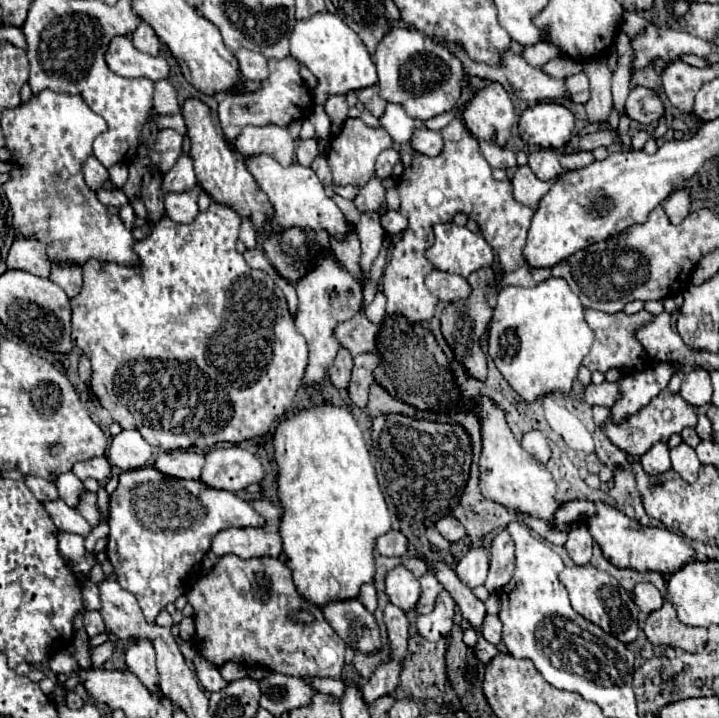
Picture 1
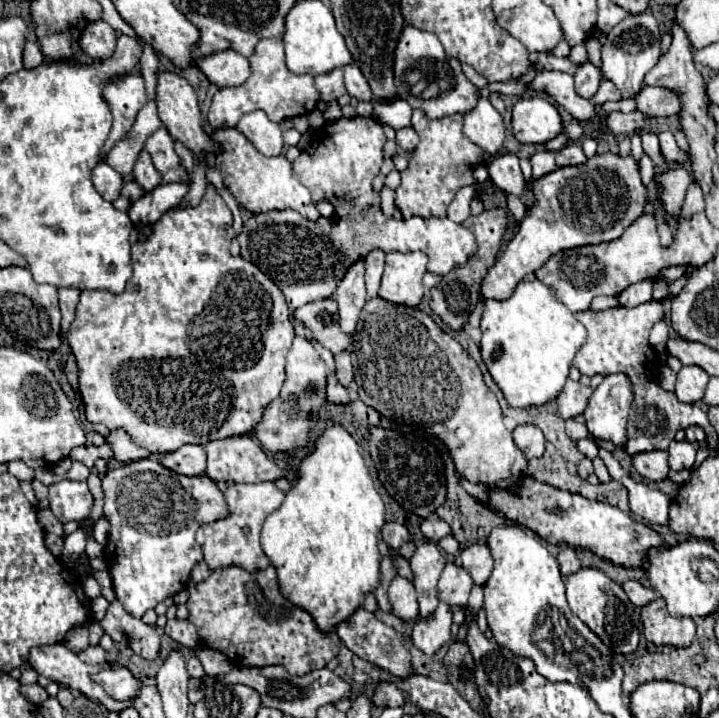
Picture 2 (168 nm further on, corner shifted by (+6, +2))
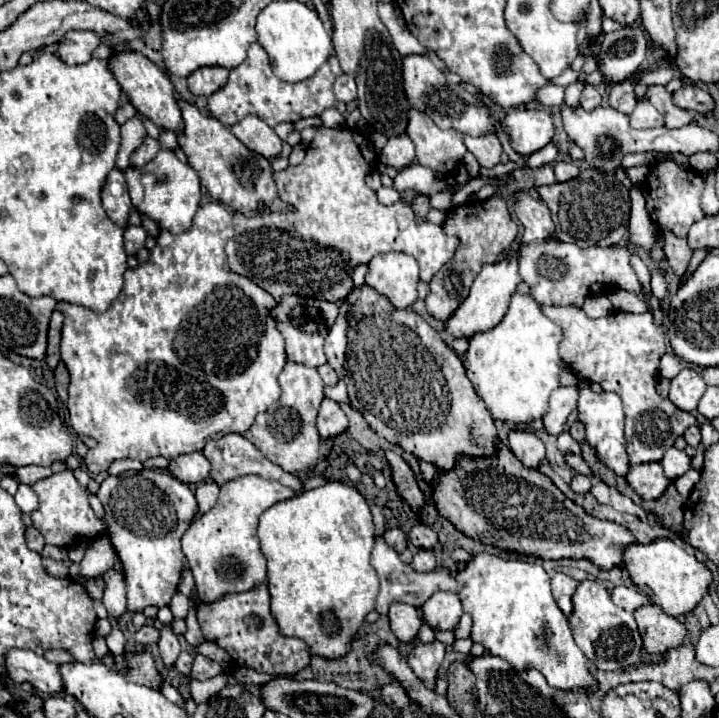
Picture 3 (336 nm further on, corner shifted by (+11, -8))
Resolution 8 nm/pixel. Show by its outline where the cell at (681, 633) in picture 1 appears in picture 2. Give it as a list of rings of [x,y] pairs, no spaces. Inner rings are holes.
[[[657,598],[641,608],[641,622],[645,638],[657,646],[689,646],[695,636],[695,622],[687,616],[671,616],[663,598]]]

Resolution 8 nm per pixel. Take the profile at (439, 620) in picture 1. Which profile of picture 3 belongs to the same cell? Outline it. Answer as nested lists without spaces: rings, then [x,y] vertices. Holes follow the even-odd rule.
[[[434,640],[430,644],[416,642],[412,652],[408,654],[408,664],[414,670],[414,674],[428,686],[434,688],[438,666],[444,660],[444,644]]]

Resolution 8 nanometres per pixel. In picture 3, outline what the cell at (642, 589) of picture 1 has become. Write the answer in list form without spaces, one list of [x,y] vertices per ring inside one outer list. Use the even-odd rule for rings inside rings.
[[[616,586],[616,588],[612,590],[612,600],[614,600],[616,606],[620,606],[620,608],[624,608],[624,610],[628,610],[628,612],[634,612],[634,610],[638,610],[640,606],[650,604],[650,598],[648,598],[648,596],[636,592],[636,590],[632,590],[632,588],[626,588],[626,586]]]

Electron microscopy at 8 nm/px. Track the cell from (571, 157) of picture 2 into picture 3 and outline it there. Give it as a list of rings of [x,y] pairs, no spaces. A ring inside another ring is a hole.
[[[556,162],[554,174],[556,174],[556,182],[566,182],[576,178],[580,174],[580,168],[574,162]]]

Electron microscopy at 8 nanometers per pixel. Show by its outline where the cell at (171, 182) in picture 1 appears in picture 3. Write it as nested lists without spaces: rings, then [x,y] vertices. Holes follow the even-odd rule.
[[[128,226],[124,230],[124,248],[128,254],[136,254],[140,248],[144,248],[144,240],[146,240],[144,226]]]

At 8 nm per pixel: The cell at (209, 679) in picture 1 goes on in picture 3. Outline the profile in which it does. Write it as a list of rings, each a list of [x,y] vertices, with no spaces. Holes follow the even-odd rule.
[[[182,650],[180,656],[178,656],[178,662],[176,662],[176,670],[182,674],[182,676],[190,676],[190,670],[192,670],[192,656]]]

